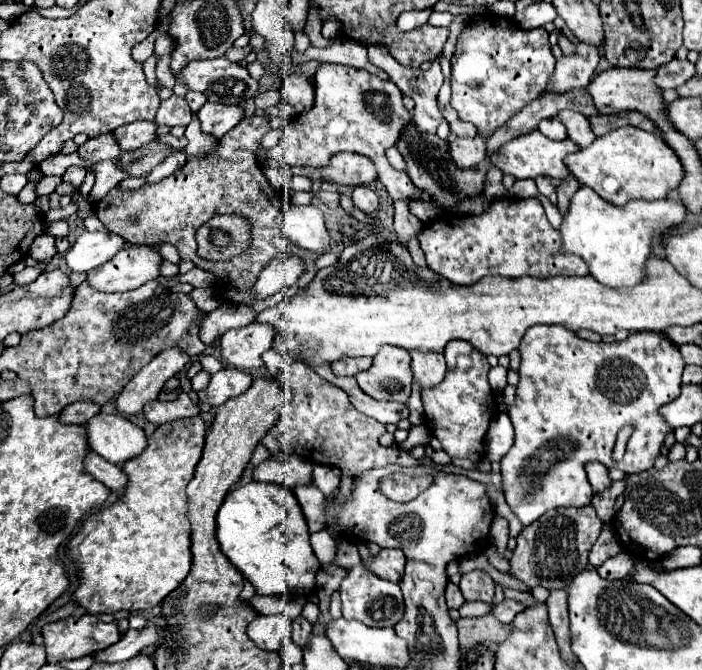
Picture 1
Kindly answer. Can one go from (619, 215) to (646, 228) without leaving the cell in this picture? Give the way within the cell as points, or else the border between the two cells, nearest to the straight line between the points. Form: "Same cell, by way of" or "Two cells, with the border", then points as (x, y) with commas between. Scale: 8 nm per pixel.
Same cell, by way of (634, 233)

